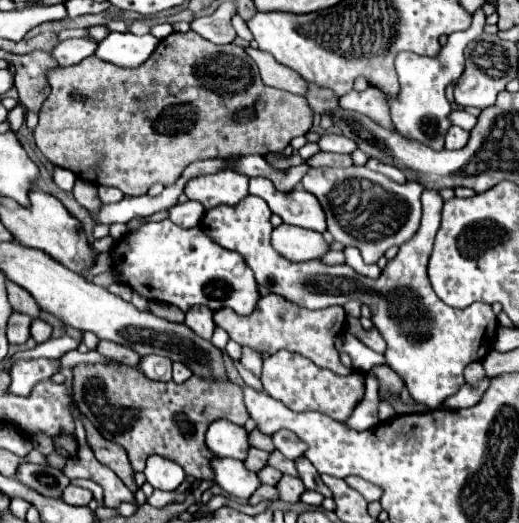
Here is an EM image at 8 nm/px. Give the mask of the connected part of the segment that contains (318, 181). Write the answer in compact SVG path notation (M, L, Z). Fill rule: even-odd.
M319 166L309 168L301 184L319 200L323 212L327 214L327 230L333 238L345 246L357 248L367 264L377 264L377 260L391 246L405 244L419 228L421 192L425 188L417 182L397 184L385 174L373 172L365 166Z

